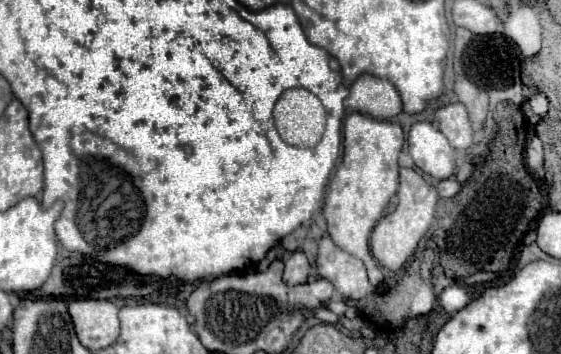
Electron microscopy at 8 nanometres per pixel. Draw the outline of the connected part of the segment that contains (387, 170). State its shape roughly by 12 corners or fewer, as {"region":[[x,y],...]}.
{"region":[[352,112],[328,234],[384,282],[368,240],[398,188],[398,122]]}

